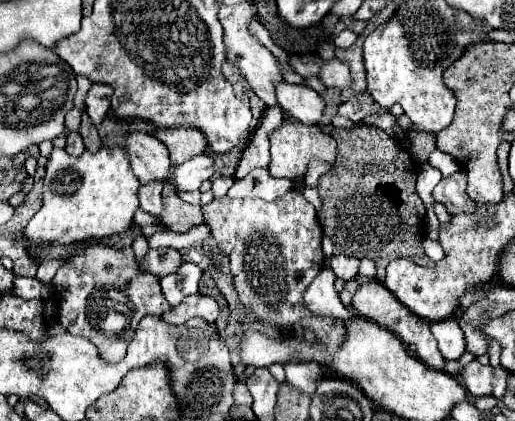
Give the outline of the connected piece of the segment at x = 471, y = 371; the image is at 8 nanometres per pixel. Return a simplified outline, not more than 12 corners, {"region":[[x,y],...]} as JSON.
{"region":[[476,359],[454,375],[474,397],[492,393],[492,367]]}

